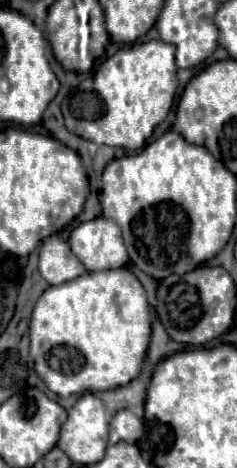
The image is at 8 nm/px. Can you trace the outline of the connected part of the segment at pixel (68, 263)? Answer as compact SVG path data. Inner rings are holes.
M58 235L44 239L40 247L38 269L40 269L40 275L48 281L48 285L62 285L86 273L84 265L70 251L68 243Z

